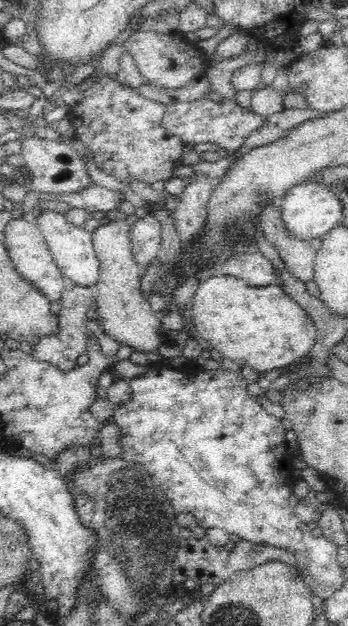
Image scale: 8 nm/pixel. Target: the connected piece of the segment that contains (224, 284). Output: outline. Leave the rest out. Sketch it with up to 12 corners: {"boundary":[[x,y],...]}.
{"boundary":[[257,250],[198,283],[192,324],[257,372],[307,355],[308,312]]}

